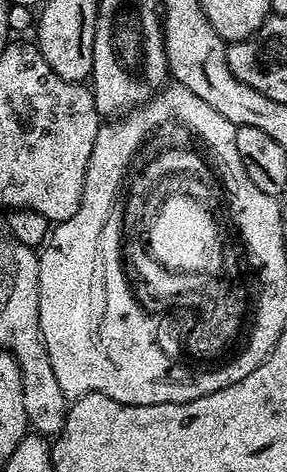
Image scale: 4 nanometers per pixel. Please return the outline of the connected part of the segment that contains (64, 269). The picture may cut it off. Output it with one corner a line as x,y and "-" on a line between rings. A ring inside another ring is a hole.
136,118
132,122
128,122
123,119
121,122
114,122
111,128
106,128
106,126
99,127
98,133
96,134
96,142
92,146
92,158
88,158
88,170
86,171
86,177
84,178
84,190
82,191
82,197
80,198
80,206
76,210
76,214
72,214
72,218
68,218
67,220
57,221
53,225
52,231
44,245
41,249
39,258
38,258
38,305
40,306
40,330
42,331
42,337
44,338
44,342
46,343
46,349
48,350
48,358
52,358
52,370
56,370
56,382
60,382
60,390
67,396
67,398
77,398
79,396
87,396
90,392
99,392
100,394
104,394
108,398
116,398
116,402
124,402
125,404
183,404
184,402
192,402
196,398
204,398
208,394
216,394
216,390
224,390
228,386
236,386
236,382
244,382
244,378
248,378
248,374
252,374
252,370
256,370
256,366
260,366
266,359
268,358
268,354
270,353
270,348
264,346
263,348
254,348
255,346
247,346
243,348
242,353
235,358
232,362
228,362
227,364
219,364
209,370
203,370
200,372
193,372
191,368
181,368
178,364
171,364
168,358
164,358
164,354
160,350
160,346
156,342
156,338
150,337
150,331
144,327
144,319
142,314
139,312
139,307
135,305
134,300
130,300
130,296
128,294
128,289
123,285
122,276
120,275
120,261
118,260
117,254
117,244
119,239
119,223
117,222
117,213
115,211
115,202
114,192
117,192
118,182
122,174
122,170
124,165
127,162
128,152
133,150
134,148
134,139
138,137
138,131
140,130
140,122
-
102,257
108,257
108,266
110,269
107,272
104,270
104,264
101,260

